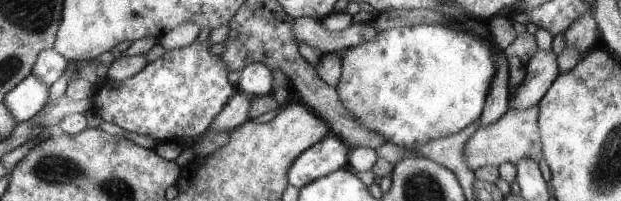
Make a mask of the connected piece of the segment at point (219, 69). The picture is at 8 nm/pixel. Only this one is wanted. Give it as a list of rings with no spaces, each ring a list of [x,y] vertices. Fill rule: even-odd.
[[[209,39],[202,44],[192,43],[190,46],[172,49],[151,63],[148,63],[138,74],[127,78],[125,81],[115,81],[104,78],[97,85],[94,95],[91,97],[93,112],[96,112],[102,120],[110,124],[118,124],[126,131],[137,132],[151,136],[159,142],[181,142],[187,144],[204,135],[213,124],[225,104],[238,92],[230,82],[229,66],[220,56],[210,54],[208,46],[213,45]]]

